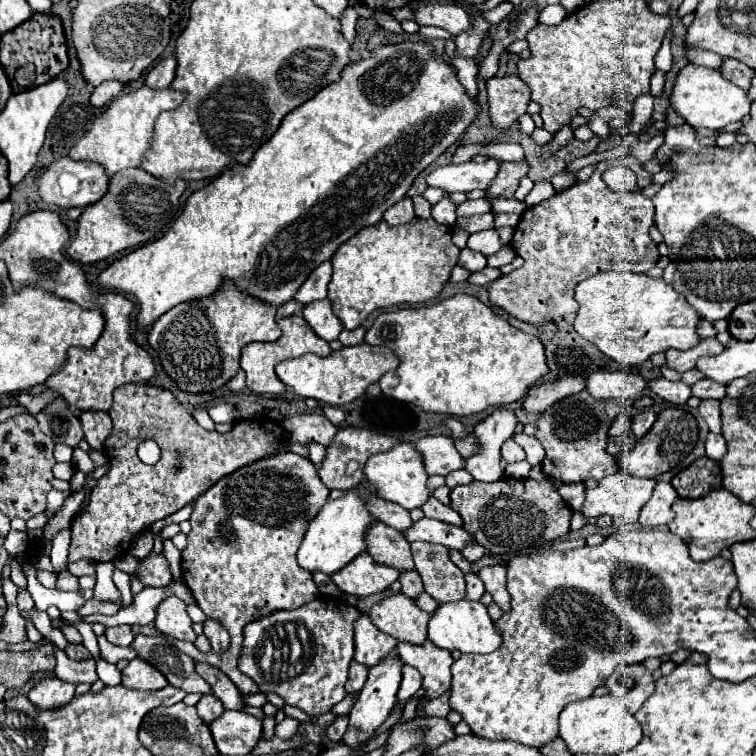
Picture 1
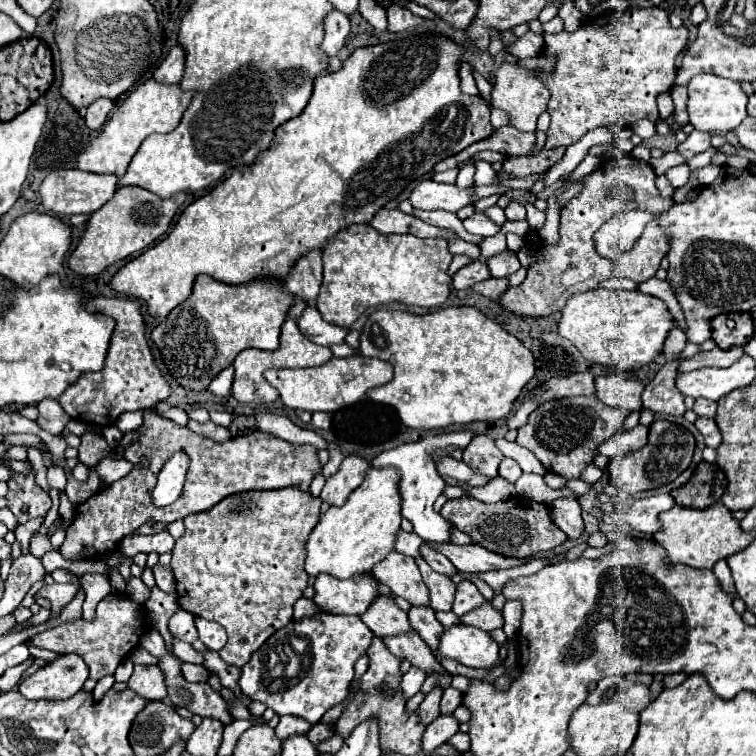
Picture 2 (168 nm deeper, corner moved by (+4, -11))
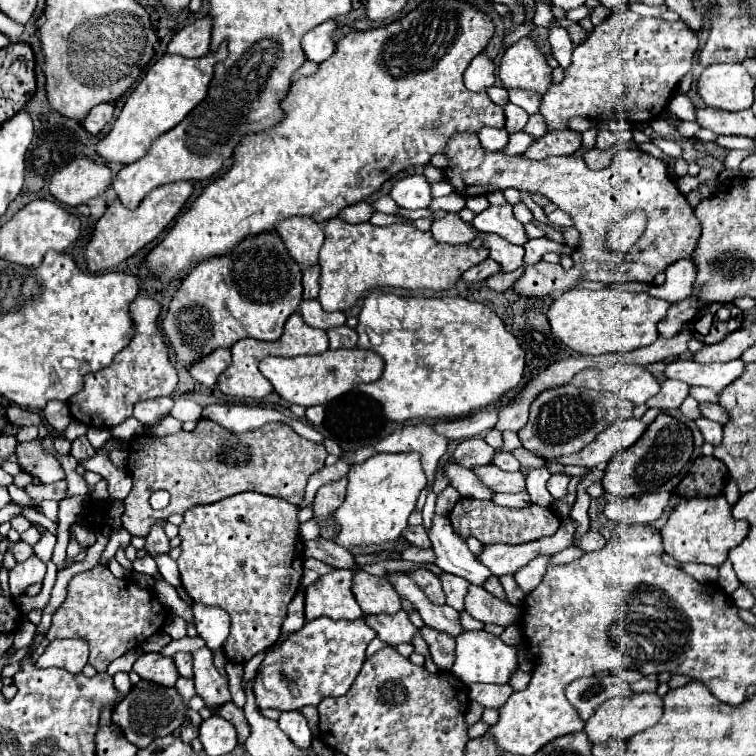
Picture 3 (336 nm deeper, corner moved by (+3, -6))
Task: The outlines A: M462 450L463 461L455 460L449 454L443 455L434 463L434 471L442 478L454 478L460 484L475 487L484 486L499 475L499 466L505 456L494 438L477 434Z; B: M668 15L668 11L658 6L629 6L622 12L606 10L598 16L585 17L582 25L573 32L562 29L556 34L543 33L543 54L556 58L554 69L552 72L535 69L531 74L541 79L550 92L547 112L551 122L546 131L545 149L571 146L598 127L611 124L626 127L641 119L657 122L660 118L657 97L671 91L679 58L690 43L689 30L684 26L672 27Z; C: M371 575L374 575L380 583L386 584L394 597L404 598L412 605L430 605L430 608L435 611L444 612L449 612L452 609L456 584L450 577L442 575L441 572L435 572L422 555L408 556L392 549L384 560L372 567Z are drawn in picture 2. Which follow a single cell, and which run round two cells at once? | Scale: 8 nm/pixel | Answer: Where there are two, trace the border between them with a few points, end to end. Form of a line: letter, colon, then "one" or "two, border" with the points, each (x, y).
A: two, border (463, 460), (475, 471), (487, 480)
B: one
C: two, border (415, 557), (414, 562), (426, 587), (429, 604)

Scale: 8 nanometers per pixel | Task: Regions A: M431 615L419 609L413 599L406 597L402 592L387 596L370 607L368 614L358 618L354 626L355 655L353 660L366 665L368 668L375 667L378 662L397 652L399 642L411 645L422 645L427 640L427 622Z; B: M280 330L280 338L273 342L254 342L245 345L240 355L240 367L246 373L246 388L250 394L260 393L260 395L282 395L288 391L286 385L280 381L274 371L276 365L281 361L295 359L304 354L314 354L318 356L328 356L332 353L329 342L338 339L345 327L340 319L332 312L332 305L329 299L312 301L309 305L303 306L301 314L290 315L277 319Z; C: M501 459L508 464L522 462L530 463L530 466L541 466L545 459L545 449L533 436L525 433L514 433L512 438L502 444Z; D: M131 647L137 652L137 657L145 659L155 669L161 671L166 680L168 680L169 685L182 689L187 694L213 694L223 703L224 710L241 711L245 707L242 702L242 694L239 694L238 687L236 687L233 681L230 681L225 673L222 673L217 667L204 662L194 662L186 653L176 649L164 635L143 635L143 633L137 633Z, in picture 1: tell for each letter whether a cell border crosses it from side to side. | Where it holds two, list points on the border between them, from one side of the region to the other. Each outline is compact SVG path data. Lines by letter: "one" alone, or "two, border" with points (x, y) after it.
A: two, border (368, 614), (371, 622), (377, 628), (391, 635), (398, 642)
B: two, border (300, 315), (321, 338), (328, 342)
C: two, border (510, 438), (523, 450), (525, 459)
D: two, border (195, 662), (194, 670), (208, 683), (213, 693)

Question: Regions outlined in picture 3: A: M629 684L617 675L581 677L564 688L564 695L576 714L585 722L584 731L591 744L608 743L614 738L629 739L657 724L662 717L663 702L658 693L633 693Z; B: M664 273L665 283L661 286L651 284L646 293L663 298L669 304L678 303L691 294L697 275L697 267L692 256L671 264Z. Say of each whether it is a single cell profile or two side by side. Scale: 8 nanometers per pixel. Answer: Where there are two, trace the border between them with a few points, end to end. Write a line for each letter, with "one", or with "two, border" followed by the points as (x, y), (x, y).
A: two, border (634, 694), (608, 698), (586, 722)
B: one

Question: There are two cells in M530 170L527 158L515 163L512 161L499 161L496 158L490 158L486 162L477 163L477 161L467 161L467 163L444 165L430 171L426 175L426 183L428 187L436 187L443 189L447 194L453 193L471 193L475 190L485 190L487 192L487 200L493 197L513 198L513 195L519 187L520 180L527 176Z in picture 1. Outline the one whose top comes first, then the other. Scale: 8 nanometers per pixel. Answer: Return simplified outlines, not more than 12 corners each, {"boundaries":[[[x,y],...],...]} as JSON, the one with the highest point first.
{"boundaries":[[[501,161],[444,165],[426,175],[447,194],[490,188]],[[527,158],[502,161],[487,200],[513,198],[530,170]]]}

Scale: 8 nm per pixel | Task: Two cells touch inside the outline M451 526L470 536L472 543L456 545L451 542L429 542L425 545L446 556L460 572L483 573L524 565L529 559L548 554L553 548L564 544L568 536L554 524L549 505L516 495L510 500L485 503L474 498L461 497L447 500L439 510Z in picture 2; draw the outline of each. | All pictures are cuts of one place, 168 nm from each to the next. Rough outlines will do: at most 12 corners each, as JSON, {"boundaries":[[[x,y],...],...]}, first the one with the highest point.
{"boundaries":[[[449,499],[439,515],[507,558],[546,555],[568,540],[549,505]],[[425,545],[446,556],[460,572],[483,573],[524,565],[480,545]]]}

